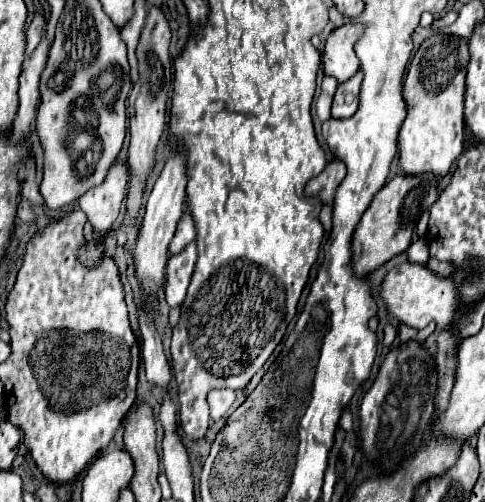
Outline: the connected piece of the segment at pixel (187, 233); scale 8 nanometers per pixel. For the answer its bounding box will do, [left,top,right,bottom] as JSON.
[168,215,196,255]

